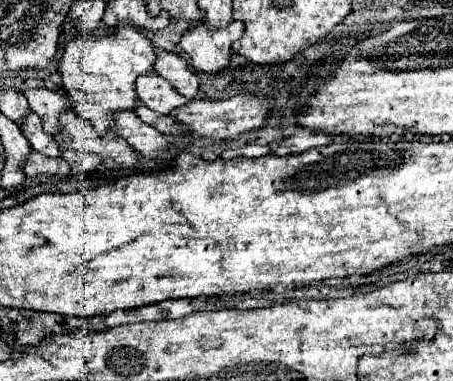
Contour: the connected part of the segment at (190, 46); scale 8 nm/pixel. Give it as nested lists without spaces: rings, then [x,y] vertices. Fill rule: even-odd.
[[[232,21],[222,31],[214,31],[198,23],[196,27],[184,31],[180,45],[190,57],[190,65],[196,71],[216,73],[228,65],[232,39],[240,39],[242,33],[244,33],[242,21]]]

